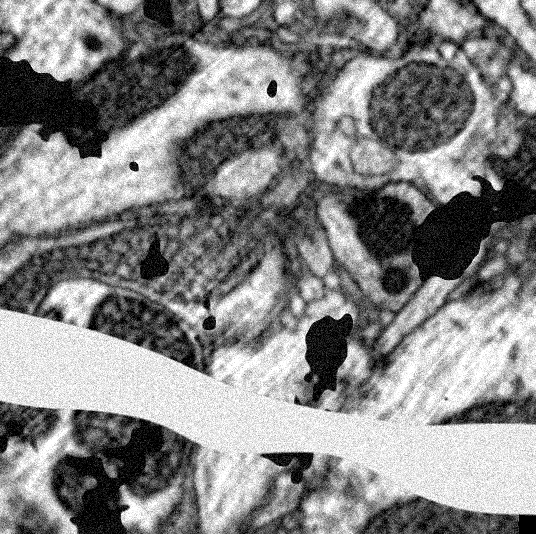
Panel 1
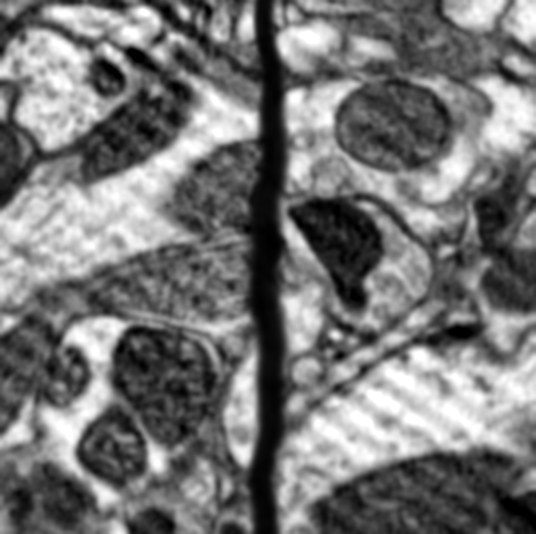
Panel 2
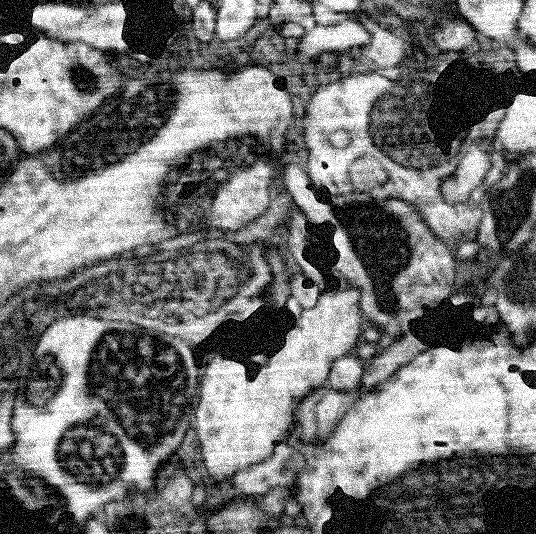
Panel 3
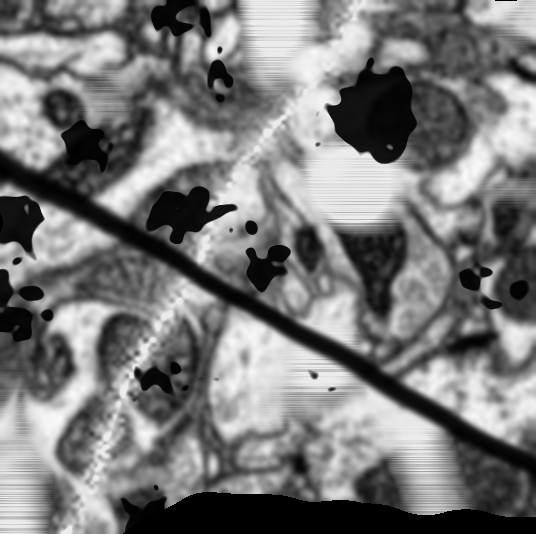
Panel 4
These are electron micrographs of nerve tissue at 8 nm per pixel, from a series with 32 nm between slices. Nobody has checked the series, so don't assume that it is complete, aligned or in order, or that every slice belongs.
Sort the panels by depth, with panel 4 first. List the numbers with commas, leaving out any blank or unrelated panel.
4, 2, 3, 1

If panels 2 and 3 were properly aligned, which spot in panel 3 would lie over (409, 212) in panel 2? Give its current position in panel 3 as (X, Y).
(432, 212)

